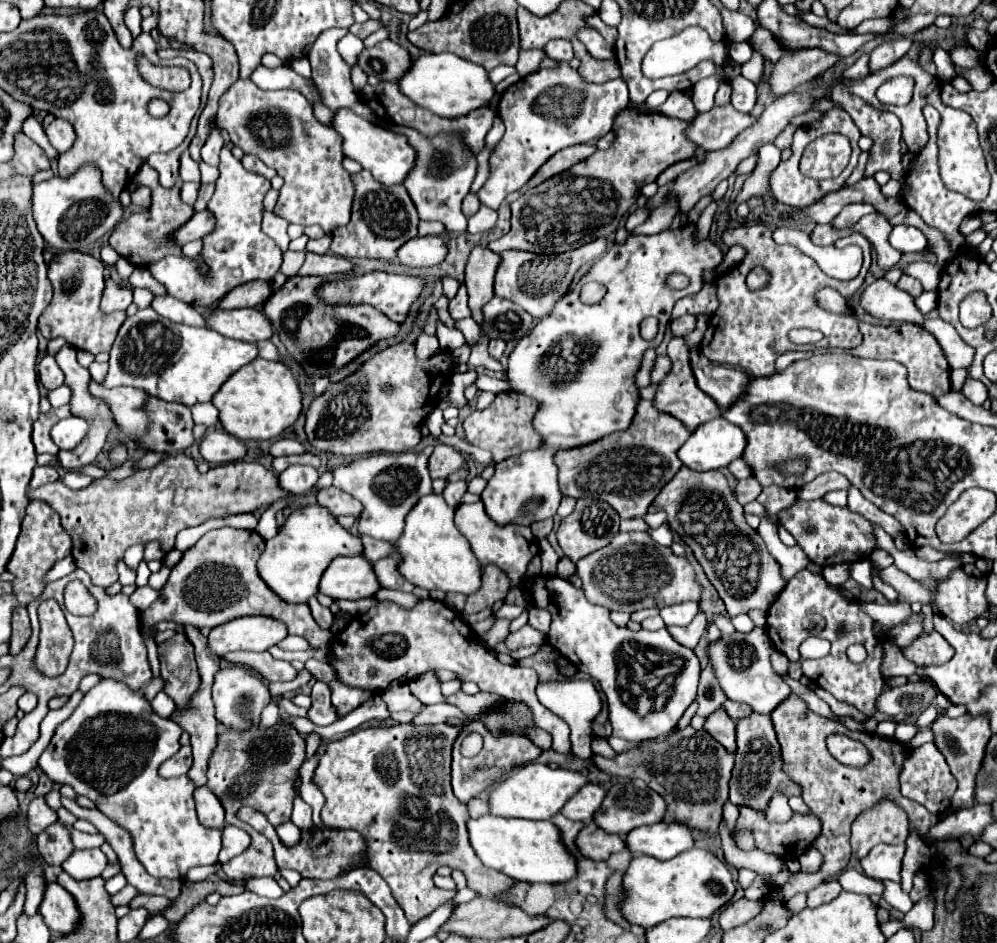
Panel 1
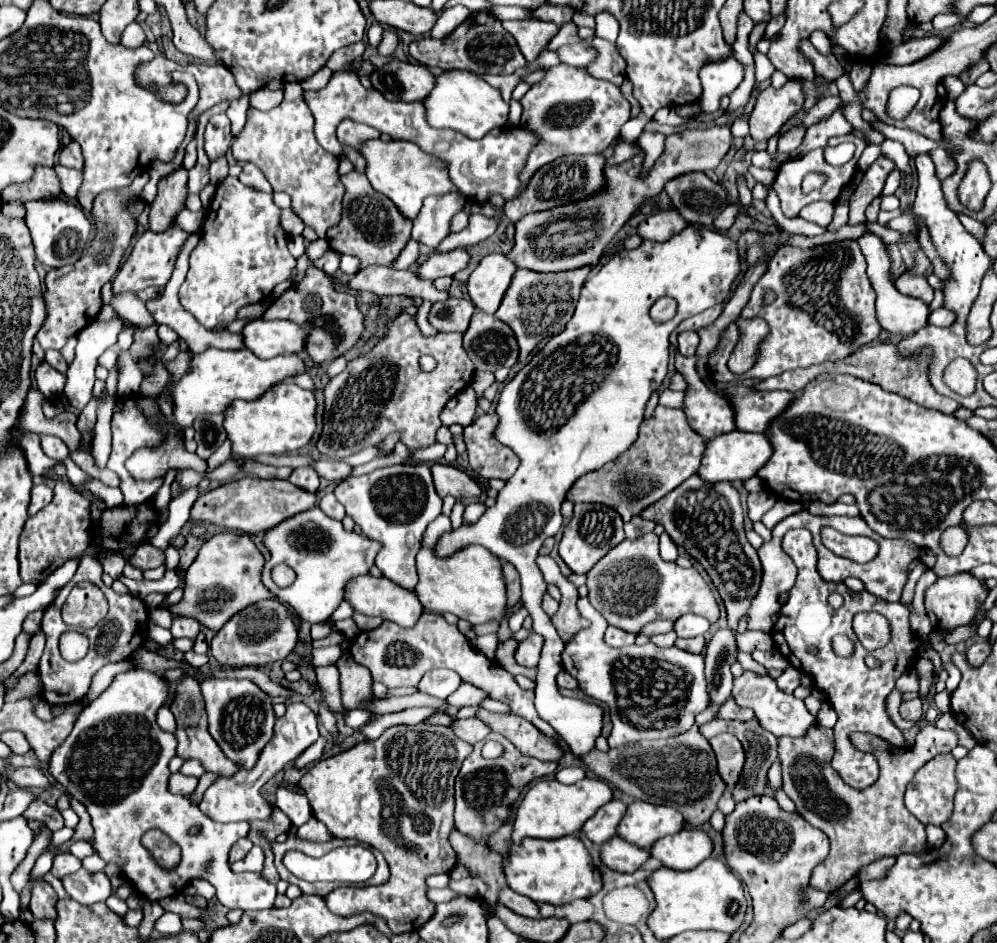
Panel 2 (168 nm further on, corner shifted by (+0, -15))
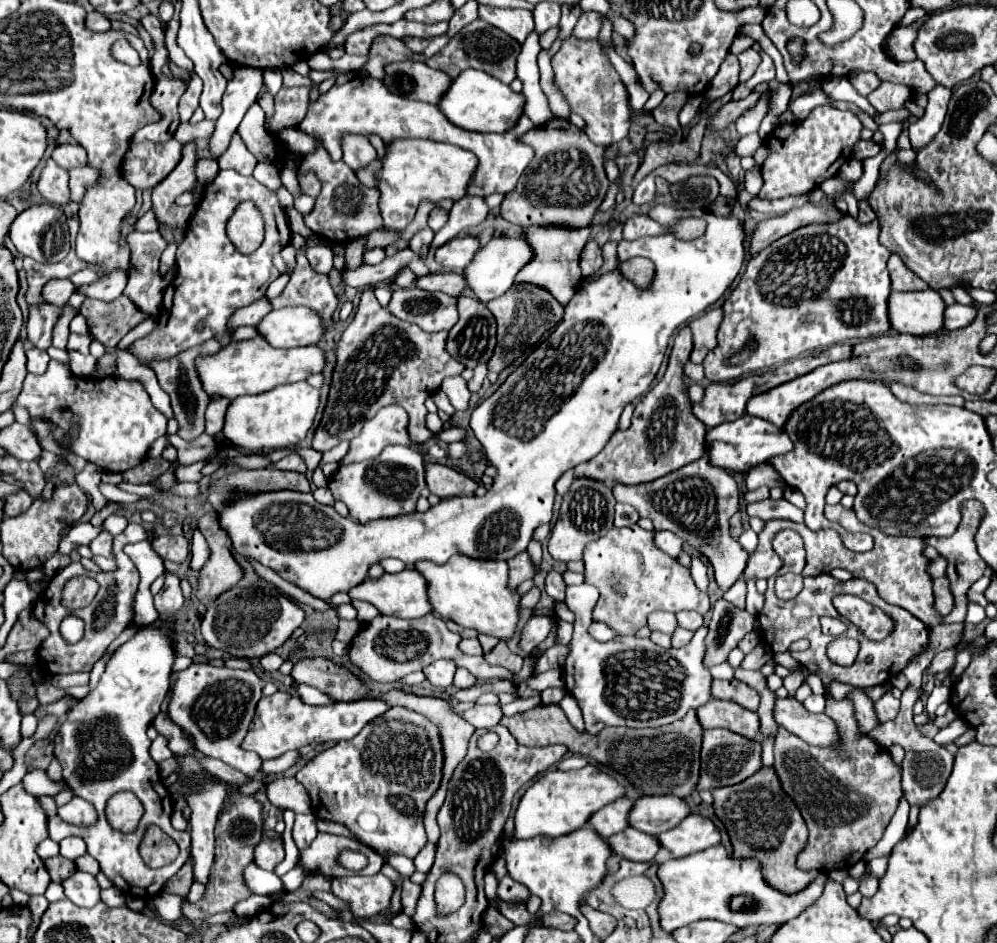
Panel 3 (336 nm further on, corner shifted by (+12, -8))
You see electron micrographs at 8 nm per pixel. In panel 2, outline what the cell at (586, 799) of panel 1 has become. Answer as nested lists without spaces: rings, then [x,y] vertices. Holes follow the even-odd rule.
[[[612,800],[610,804],[604,804],[598,808],[598,812],[586,820],[582,826],[582,832],[586,834],[588,840],[594,844],[602,844],[604,840],[610,840],[616,836],[616,824],[624,816],[626,804],[620,800]]]

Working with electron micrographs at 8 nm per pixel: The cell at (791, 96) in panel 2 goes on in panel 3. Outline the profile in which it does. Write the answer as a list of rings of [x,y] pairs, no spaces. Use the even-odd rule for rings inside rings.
[[[764,93],[756,107],[748,109],[744,115],[740,115],[740,117],[736,119],[736,129],[738,129],[740,137],[744,137],[744,135],[748,135],[748,133],[756,133],[756,131],[758,131],[758,127],[760,127],[760,123],[762,123],[762,119],[764,119],[764,115],[768,113],[766,99],[768,99],[768,97],[766,97],[766,93]]]

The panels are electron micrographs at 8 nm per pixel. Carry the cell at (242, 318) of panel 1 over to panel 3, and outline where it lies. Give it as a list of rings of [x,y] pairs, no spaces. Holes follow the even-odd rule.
[[[284,307],[270,311],[258,325],[260,333],[276,347],[316,345],[328,333],[320,313],[308,307]]]

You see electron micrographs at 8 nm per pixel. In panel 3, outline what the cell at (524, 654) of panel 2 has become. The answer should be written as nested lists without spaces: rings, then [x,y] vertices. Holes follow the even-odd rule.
[[[534,615],[526,627],[522,629],[522,641],[520,641],[520,647],[524,651],[532,651],[536,649],[548,635],[550,631],[556,627],[556,619],[548,617],[548,615]]]

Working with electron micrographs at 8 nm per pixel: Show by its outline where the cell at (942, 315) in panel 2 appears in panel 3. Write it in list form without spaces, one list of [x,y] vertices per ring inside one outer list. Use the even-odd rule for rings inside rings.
[[[948,305],[948,313],[946,313],[946,329],[960,329],[970,325],[976,319],[976,309],[970,305]]]

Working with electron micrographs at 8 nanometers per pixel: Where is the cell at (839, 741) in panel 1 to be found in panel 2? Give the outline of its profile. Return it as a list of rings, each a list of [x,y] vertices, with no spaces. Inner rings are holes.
[[[804,528],[790,530],[784,540],[782,540],[784,550],[788,556],[796,562],[798,566],[798,578],[794,588],[790,590],[788,602],[782,606],[778,622],[772,628],[772,638],[778,648],[778,652],[802,674],[808,674],[814,682],[814,686],[828,694],[828,700],[832,708],[838,714],[838,722],[834,726],[834,756],[832,756],[832,768],[840,774],[840,778],[850,784],[856,790],[864,790],[872,786],[878,778],[878,762],[872,754],[858,752],[848,740],[850,732],[874,732],[882,740],[890,742],[892,746],[906,746],[906,740],[902,732],[892,724],[892,720],[886,714],[884,702],[886,696],[892,692],[894,682],[900,678],[904,670],[908,670],[908,652],[912,648],[920,648],[920,640],[916,634],[912,634],[910,624],[908,624],[908,608],[902,604],[890,604],[884,602],[870,592],[852,592],[844,586],[844,582],[826,582],[820,578],[816,572],[816,550],[812,546],[812,534]],[[830,594],[840,594],[844,598],[844,604],[840,608],[832,608],[828,602]],[[864,610],[876,610],[878,614],[886,616],[890,622],[890,640],[884,648],[868,652],[856,638],[856,632],[852,630],[852,620],[858,612]],[[836,634],[848,634],[854,644],[856,652],[850,658],[838,658],[832,652],[832,638]],[[810,646],[818,648],[818,654],[810,654]],[[866,656],[874,656],[880,666],[878,668],[868,668],[864,664]]]

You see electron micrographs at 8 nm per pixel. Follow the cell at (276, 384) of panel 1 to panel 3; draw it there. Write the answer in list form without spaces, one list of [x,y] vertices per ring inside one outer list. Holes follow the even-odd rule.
[[[306,381],[296,385],[280,385],[268,393],[236,397],[226,413],[224,437],[242,449],[250,451],[274,451],[284,447],[296,447],[314,423],[320,403],[320,391]]]

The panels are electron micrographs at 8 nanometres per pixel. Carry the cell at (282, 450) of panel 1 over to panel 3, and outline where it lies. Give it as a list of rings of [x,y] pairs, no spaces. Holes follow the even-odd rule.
[[[386,405],[376,413],[360,431],[358,437],[350,441],[348,455],[340,465],[348,461],[366,461],[378,457],[386,445],[414,445],[408,435],[408,413],[400,405]]]

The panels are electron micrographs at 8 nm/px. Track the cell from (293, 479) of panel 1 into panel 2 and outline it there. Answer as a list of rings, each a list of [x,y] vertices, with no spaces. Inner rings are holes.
[[[296,468],[290,476],[290,482],[306,492],[316,492],[318,486],[320,486],[320,480],[318,480],[318,474],[312,470],[312,468]]]

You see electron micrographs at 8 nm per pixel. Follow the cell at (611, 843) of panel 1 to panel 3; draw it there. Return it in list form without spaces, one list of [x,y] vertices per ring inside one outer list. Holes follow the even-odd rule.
[[[628,827],[624,833],[612,835],[608,841],[610,841],[612,849],[616,849],[616,855],[624,857],[628,861],[650,863],[660,849],[660,843],[654,835],[642,833],[634,827]]]

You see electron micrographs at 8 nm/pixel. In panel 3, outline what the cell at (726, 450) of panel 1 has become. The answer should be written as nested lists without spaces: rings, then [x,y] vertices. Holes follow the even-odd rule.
[[[744,415],[732,423],[724,423],[714,429],[708,429],[706,443],[708,443],[710,461],[728,471],[750,471],[752,467],[794,449],[794,443],[784,429],[776,427],[766,419],[752,417],[752,415]]]

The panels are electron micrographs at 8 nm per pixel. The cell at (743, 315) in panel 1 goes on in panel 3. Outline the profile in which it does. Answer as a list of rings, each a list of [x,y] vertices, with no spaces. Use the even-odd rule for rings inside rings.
[[[850,215],[830,225],[800,227],[794,233],[784,235],[778,241],[764,247],[756,257],[748,261],[746,273],[742,275],[738,287],[722,305],[724,319],[718,327],[718,345],[704,359],[706,379],[710,379],[711,382],[738,379],[754,371],[782,365],[784,361],[794,359],[808,349],[830,347],[834,343],[844,343],[850,339],[866,339],[888,331],[888,295],[892,291],[890,275],[886,269],[888,257],[890,251],[878,243],[878,221],[862,225]],[[748,339],[754,339],[752,353],[760,353],[766,357],[750,353],[750,357],[744,363],[728,364],[729,357],[741,351]]]

